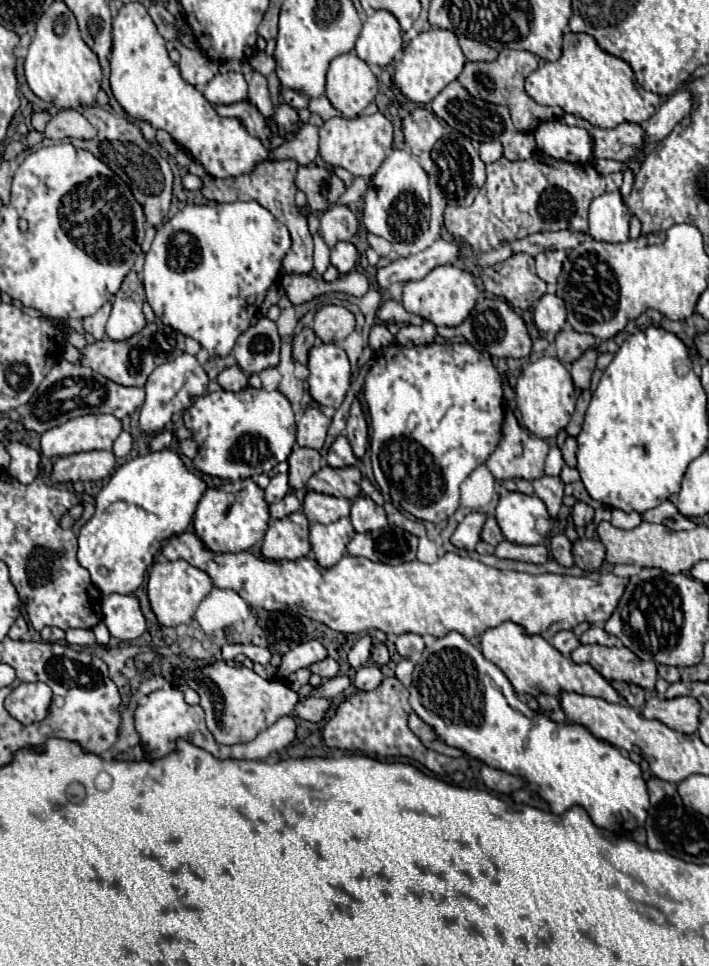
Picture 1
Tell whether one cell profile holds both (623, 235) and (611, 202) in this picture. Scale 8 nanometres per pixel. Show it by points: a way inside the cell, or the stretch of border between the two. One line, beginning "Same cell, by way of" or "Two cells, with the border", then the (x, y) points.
Same cell, by way of (617, 211)

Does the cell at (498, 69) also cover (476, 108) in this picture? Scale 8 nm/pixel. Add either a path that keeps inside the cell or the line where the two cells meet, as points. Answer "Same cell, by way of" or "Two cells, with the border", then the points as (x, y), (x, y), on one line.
Two cells, with the border (457, 79), (469, 91), (469, 94), (493, 104), (507, 106), (517, 130), (532, 132)

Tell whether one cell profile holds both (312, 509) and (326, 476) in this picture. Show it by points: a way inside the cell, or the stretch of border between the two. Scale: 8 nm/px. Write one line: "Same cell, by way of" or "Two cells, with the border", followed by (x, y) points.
Two cells, with the border (305, 491), (317, 491), (323, 494), (327, 494), (328, 496), (348, 498), (350, 501), (352, 501)

